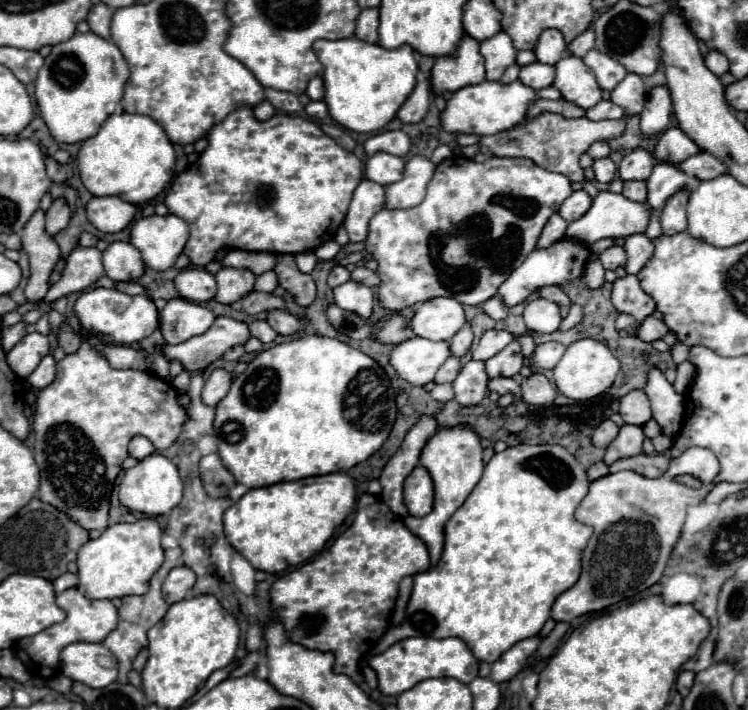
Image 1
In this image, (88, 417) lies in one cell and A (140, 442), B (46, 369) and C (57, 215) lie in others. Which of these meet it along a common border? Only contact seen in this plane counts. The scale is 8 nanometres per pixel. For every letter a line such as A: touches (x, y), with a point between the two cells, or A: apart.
A: touches (143, 437)
B: touches (53, 380)
C: apart

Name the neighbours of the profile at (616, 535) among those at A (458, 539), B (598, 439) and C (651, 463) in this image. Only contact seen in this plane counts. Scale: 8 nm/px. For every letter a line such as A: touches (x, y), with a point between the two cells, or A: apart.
A: touches (582, 551)
B: apart
C: touches (641, 473)

